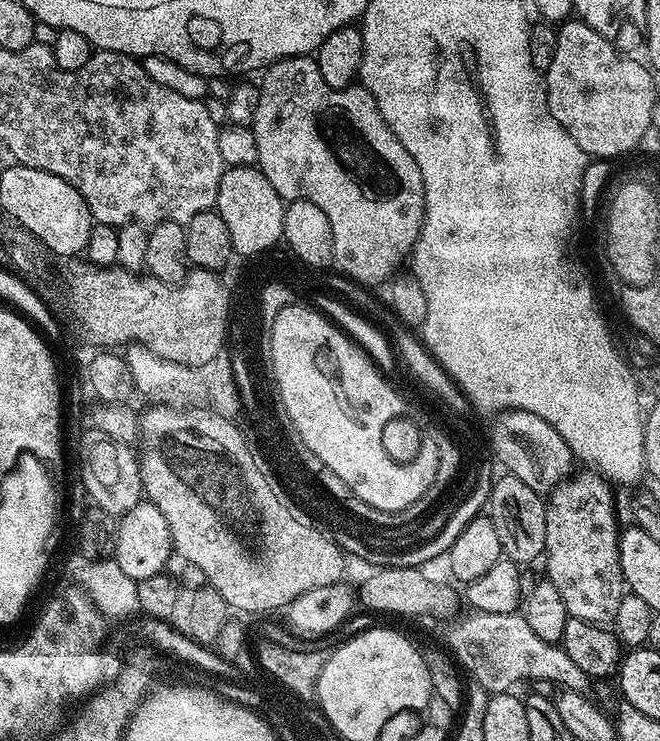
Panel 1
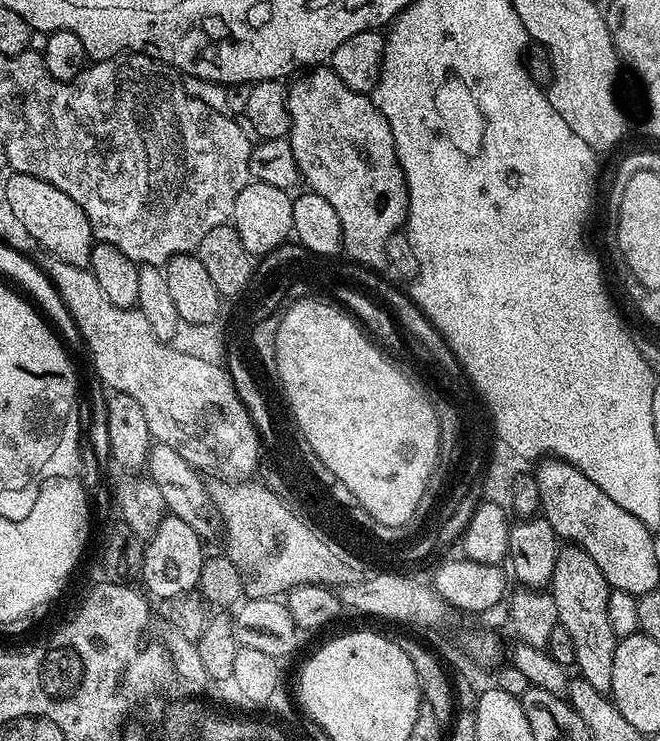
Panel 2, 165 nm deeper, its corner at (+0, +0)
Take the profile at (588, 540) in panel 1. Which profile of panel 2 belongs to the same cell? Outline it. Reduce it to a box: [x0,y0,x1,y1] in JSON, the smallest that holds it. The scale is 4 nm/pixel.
[550,546,618,693]

